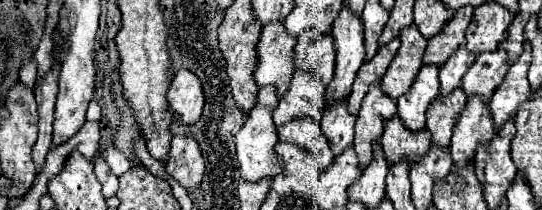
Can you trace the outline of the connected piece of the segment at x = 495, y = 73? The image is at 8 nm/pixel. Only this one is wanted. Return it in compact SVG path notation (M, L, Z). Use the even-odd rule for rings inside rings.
M501 50L495 52L483 52L475 58L475 64L469 68L469 72L463 76L461 88L465 90L467 98L479 96L485 104L493 96L495 88L503 82L509 66L505 64L507 58Z

